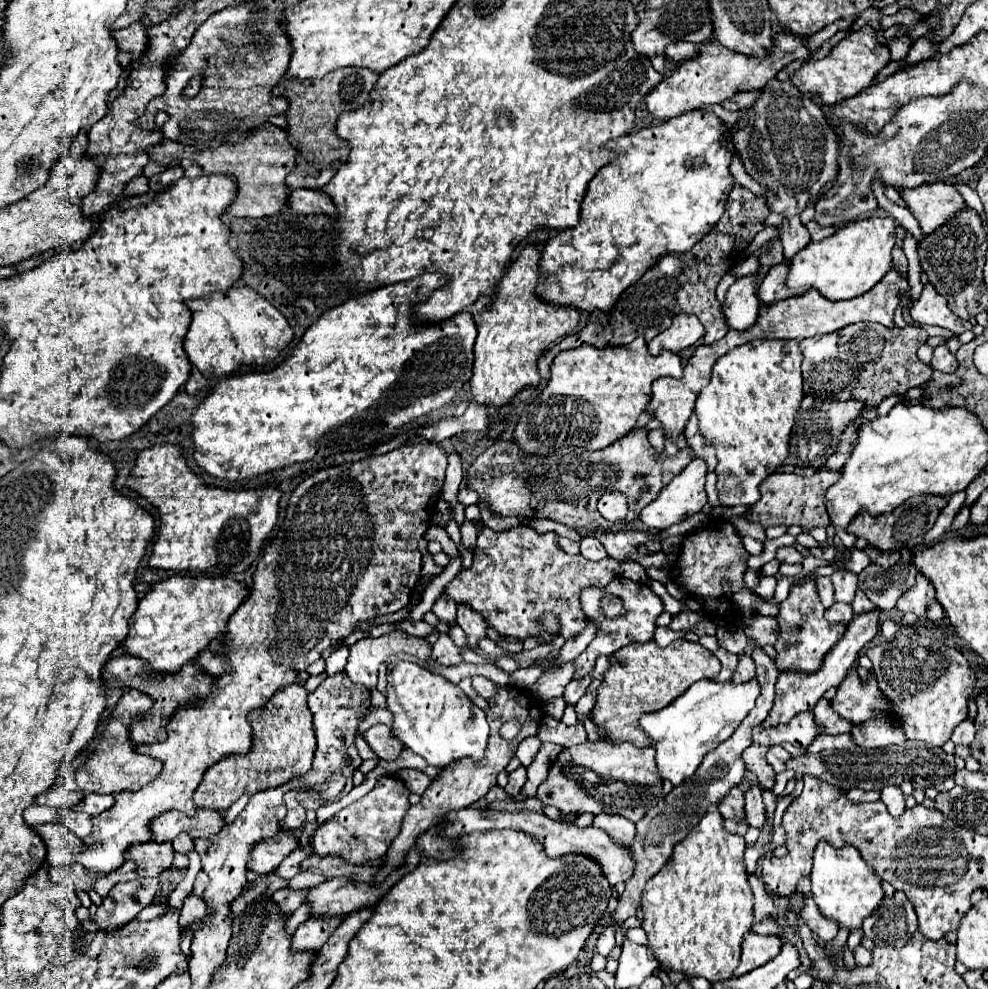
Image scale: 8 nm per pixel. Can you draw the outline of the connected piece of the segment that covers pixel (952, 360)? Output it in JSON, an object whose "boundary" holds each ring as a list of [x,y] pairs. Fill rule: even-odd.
{"boundary":[[[937,346],[931,358],[931,368],[941,370],[941,372],[955,372],[957,370],[957,358],[949,352],[947,346]]]}

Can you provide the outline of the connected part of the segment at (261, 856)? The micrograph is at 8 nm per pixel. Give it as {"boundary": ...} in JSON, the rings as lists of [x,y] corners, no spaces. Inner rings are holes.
{"boundary":[[[281,830],[277,836],[265,838],[259,844],[255,844],[255,848],[251,850],[251,860],[247,868],[261,876],[271,874],[297,848],[299,848],[297,838],[291,832]]]}

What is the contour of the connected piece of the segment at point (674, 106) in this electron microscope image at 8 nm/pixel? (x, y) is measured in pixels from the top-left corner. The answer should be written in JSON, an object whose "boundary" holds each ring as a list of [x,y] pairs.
{"boundary":[[[781,32],[771,48],[767,60],[739,54],[721,44],[701,44],[701,52],[695,58],[681,62],[681,66],[667,78],[663,78],[645,98],[645,106],[653,118],[665,120],[673,114],[683,114],[687,110],[705,108],[711,104],[721,104],[739,90],[757,90],[763,88],[775,74],[793,60],[803,60],[809,56],[809,50],[803,44],[803,38],[789,32]]]}

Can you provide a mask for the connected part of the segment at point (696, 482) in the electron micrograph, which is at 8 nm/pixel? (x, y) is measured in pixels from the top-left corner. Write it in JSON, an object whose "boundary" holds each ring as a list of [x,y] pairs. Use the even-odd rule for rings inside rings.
{"boundary":[[[699,458],[691,460],[661,492],[659,496],[647,504],[643,510],[641,510],[641,520],[647,528],[655,528],[655,530],[665,530],[697,512],[701,512],[701,508],[705,506],[707,502],[707,494],[705,494],[705,474],[707,474],[707,464]]]}

